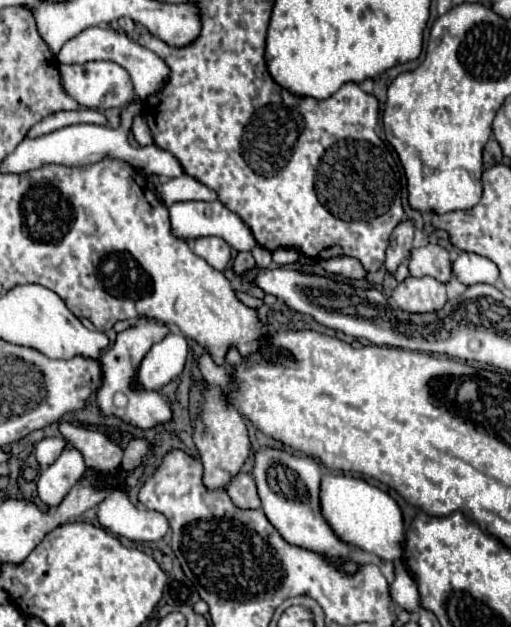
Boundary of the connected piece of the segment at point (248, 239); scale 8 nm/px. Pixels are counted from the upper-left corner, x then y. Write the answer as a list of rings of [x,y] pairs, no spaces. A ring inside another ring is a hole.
[[[188,200],[188,202],[174,202],[172,206],[168,206],[168,212],[170,212],[170,222],[172,222],[172,230],[174,230],[174,236],[178,238],[200,238],[200,236],[218,236],[218,238],[224,238],[232,248],[236,250],[252,250],[256,244],[254,244],[254,236],[250,232],[250,228],[242,222],[242,218],[238,218],[234,212],[230,212],[222,202],[194,202],[194,200]]]

